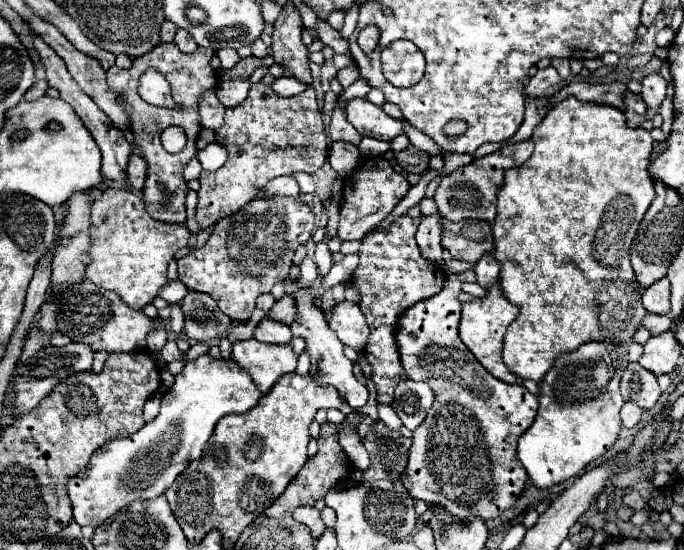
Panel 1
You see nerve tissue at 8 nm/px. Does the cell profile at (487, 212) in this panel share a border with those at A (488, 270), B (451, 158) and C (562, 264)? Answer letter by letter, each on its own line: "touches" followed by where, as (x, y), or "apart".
A: apart
B: touches (461, 166)
C: touches (504, 177)

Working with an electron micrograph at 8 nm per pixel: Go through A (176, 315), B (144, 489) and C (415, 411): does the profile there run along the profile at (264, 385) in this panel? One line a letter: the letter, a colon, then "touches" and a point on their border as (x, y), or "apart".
A: apart
B: touches (247, 375)
C: apart

